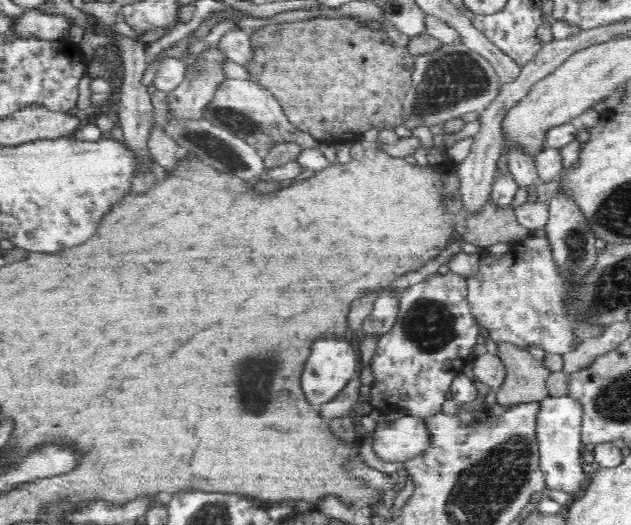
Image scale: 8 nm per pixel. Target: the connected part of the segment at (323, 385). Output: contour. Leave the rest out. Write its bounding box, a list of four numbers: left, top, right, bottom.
[300,336,360,407]

